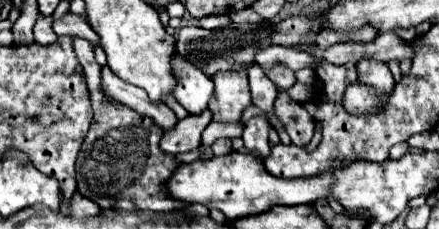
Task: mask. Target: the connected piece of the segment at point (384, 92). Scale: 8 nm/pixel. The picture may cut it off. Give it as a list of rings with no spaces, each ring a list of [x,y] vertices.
[[[364,59],[358,63],[358,83],[348,86],[342,105],[352,115],[376,115],[386,109],[392,89],[394,79],[388,65]]]

